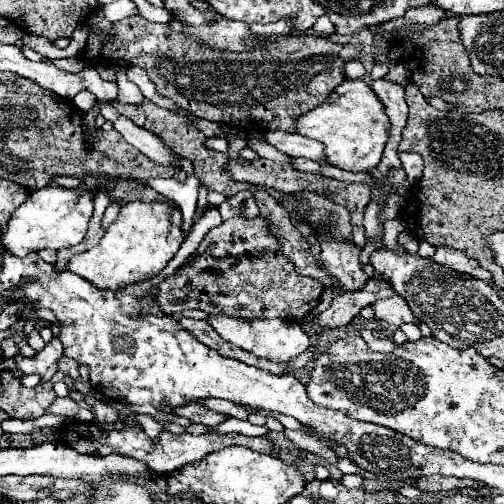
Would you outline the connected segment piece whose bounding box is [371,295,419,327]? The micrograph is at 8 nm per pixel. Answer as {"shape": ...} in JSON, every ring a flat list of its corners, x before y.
{"shape":[[393,295,393,297,387,297,387,299,379,299,371,305,371,309,375,311,375,317,379,321,387,321,391,325,401,325,401,323,419,323,419,319,413,317,411,309,407,307,407,303,399,297,399,295]]}

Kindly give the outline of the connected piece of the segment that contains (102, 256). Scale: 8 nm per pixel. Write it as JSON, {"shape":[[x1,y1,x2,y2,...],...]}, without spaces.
{"shape":[[131,201,121,207,117,221,107,229,107,233,101,237,99,245,73,255,67,269,71,273,81,275,83,279,89,279,99,289,123,289,125,285,147,281,161,273,161,269,175,257,179,251,185,233,181,229,181,209,167,205,167,201,159,203,143,203,143,201]]}

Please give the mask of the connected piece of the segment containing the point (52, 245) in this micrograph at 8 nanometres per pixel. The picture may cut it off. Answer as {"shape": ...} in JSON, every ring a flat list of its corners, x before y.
{"shape":[[49,185,33,191,29,199,11,215,7,233,3,233,3,245,13,255,27,255,39,249,61,249,77,245,85,239,89,221,93,217,93,193,89,189,67,189]]}

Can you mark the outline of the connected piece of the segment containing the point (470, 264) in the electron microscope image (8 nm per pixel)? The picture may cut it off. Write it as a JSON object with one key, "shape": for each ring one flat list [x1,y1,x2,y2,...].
{"shape":[[437,245,435,249,435,255,433,255,433,261,449,267,449,269,455,269,459,273,467,273,471,277,479,277,483,279,485,283,491,283,491,275,479,267,479,263,475,259,471,259,469,255,465,255,463,251,455,251,453,247,443,247,443,245]]}

